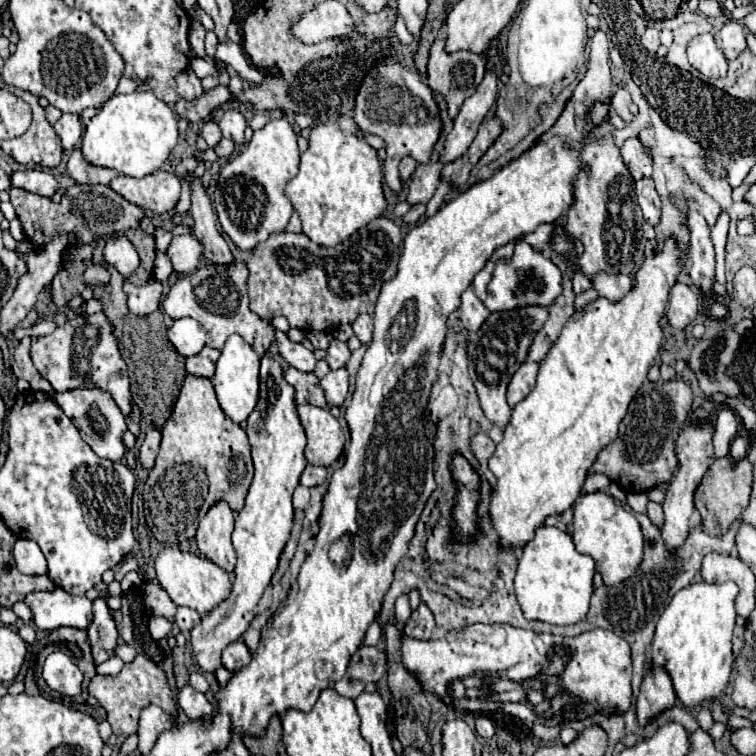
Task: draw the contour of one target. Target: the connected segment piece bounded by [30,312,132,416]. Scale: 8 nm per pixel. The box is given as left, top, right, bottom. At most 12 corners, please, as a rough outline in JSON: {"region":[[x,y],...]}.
{"region":[[102,312],[32,344],[56,392],[102,388],[128,416],[130,378]]}

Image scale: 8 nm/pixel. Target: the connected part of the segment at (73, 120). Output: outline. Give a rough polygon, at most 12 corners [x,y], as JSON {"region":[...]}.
{"region":[[62,114],[54,124],[64,150],[82,136],[80,116]]}

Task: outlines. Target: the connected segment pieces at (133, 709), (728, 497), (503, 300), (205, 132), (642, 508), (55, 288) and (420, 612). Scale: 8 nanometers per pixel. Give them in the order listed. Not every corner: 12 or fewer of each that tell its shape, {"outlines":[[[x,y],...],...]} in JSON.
{"outlines":[[[144,654],[88,692],[114,734],[134,734],[140,710],[178,718],[164,670]],[[714,458],[694,492],[704,532],[724,534],[746,510],[748,458]],[[528,242],[496,260],[490,312],[550,308],[562,270]],[[210,120],[202,128],[202,136],[210,148],[220,142],[222,132]],[[630,493],[627,504],[638,513],[647,514],[646,493]],[[58,272],[52,281],[52,300],[57,307],[68,302]],[[426,604],[412,612],[404,634],[430,640],[434,616]]]}

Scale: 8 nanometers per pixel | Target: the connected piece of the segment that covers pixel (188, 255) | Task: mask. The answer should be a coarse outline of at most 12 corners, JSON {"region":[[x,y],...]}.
{"region":[[192,234],[172,238],[166,254],[176,274],[198,268],[202,248]]}

